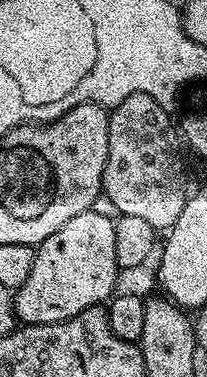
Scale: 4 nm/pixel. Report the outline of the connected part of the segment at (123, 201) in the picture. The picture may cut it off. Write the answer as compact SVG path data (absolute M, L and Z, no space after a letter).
M143 93L128 95L124 103L113 106L109 110L109 115L108 163L104 163L104 179L102 180L104 197L118 208L119 214L144 219L147 223L152 223L156 231L169 230L170 226L176 223L176 219L180 219L180 211L184 211L184 203L188 200L179 126L169 117L171 114L167 109L160 107L156 99Z

